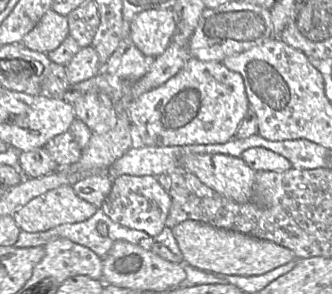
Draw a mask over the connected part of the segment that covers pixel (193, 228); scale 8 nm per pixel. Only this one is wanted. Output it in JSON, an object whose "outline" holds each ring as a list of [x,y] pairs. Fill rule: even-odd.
{"outline":[[[185,220],[173,227],[172,232],[182,252],[183,260],[198,270],[211,273],[262,275],[296,258],[292,250],[272,241],[216,228],[200,221]]]}

